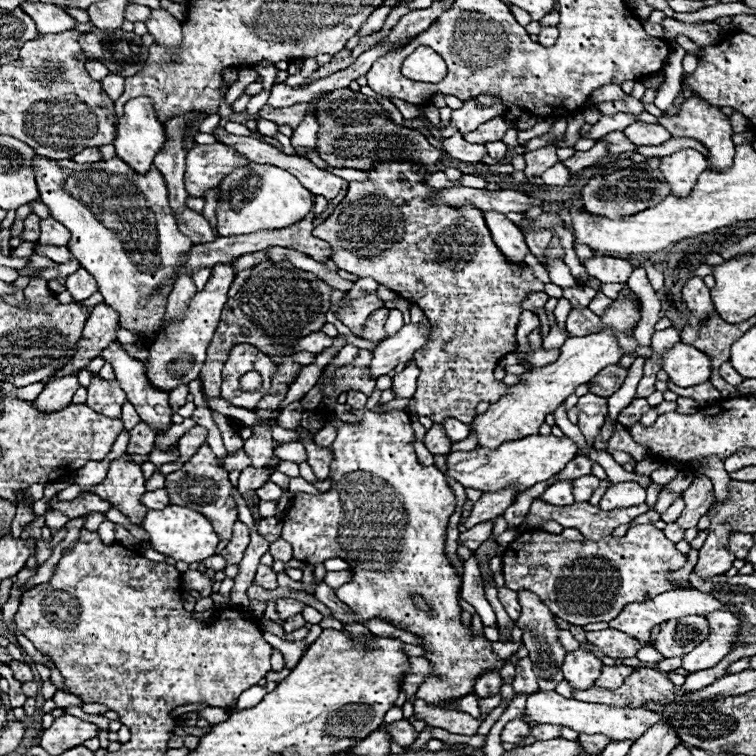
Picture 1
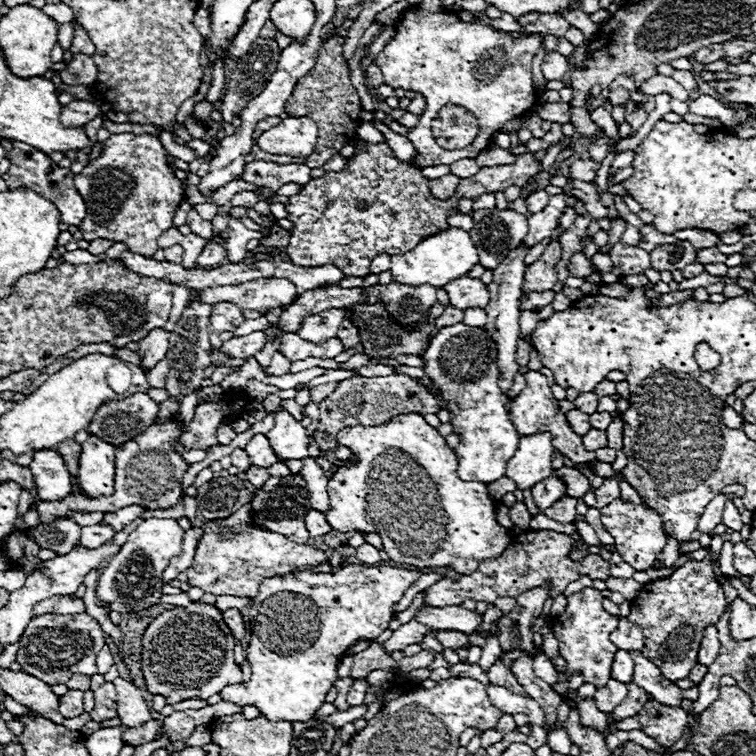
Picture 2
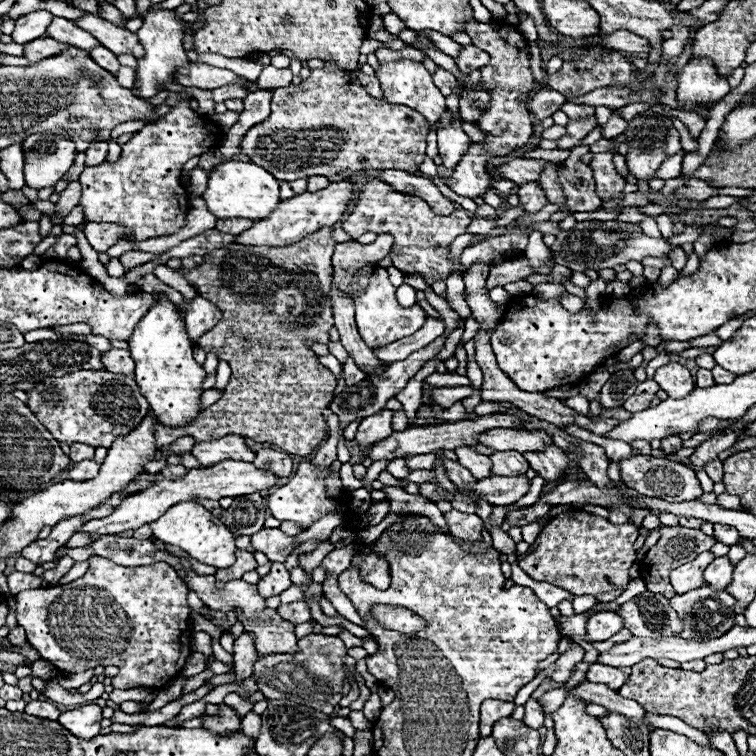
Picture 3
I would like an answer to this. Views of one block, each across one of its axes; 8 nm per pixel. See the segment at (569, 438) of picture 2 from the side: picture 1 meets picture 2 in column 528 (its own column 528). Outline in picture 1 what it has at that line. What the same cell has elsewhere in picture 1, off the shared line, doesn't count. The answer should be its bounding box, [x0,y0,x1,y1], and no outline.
[474,330,622,448]

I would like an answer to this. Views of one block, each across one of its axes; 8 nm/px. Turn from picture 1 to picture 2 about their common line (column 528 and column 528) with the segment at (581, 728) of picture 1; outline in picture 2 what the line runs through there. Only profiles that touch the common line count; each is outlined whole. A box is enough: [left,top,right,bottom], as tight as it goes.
[486,686,544,726]

